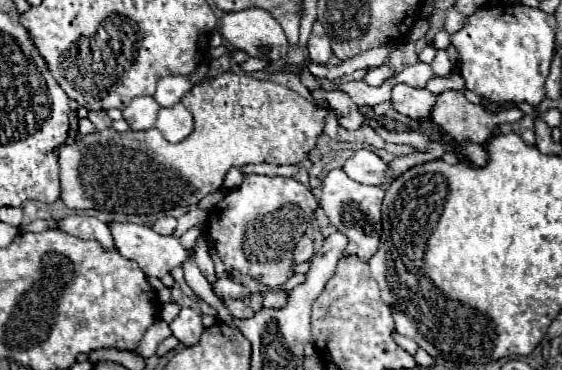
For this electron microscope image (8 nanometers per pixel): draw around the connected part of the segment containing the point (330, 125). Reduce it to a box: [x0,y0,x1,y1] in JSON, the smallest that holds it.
[321,103,339,137]

